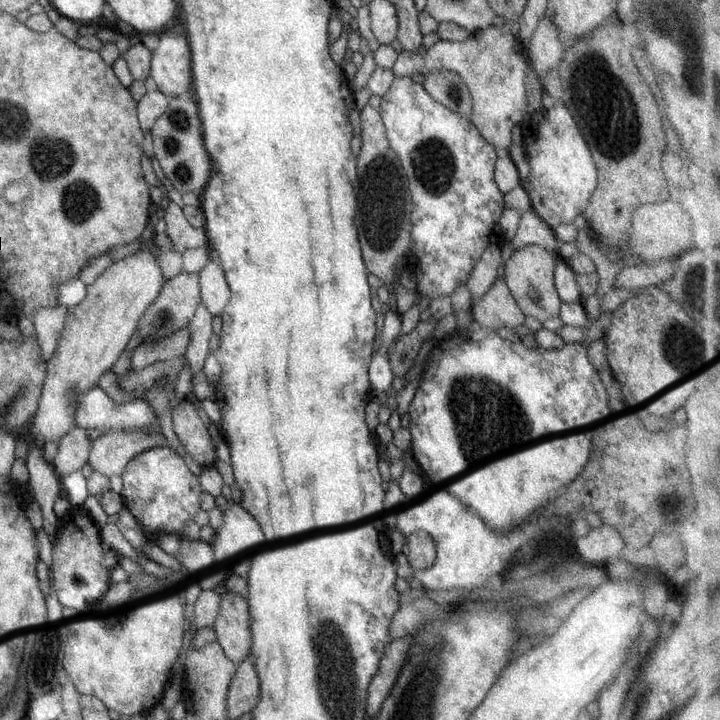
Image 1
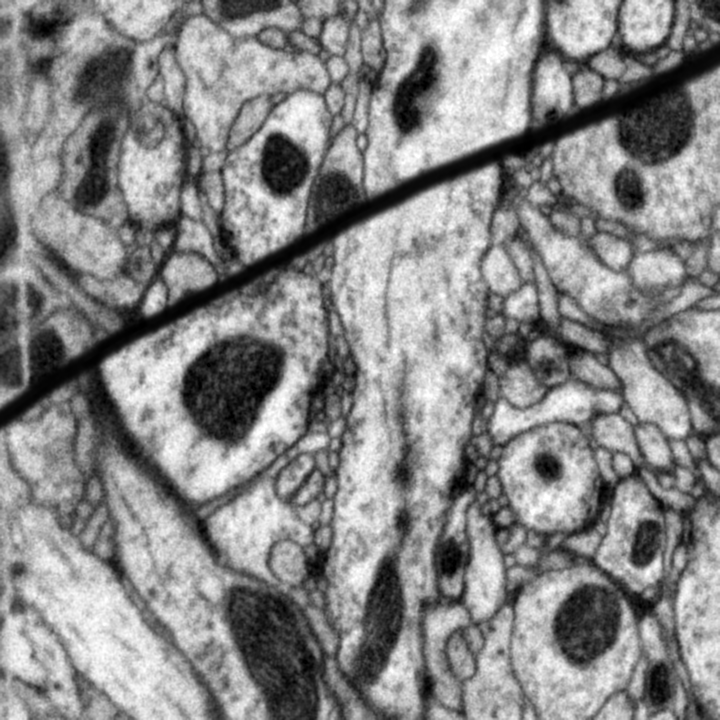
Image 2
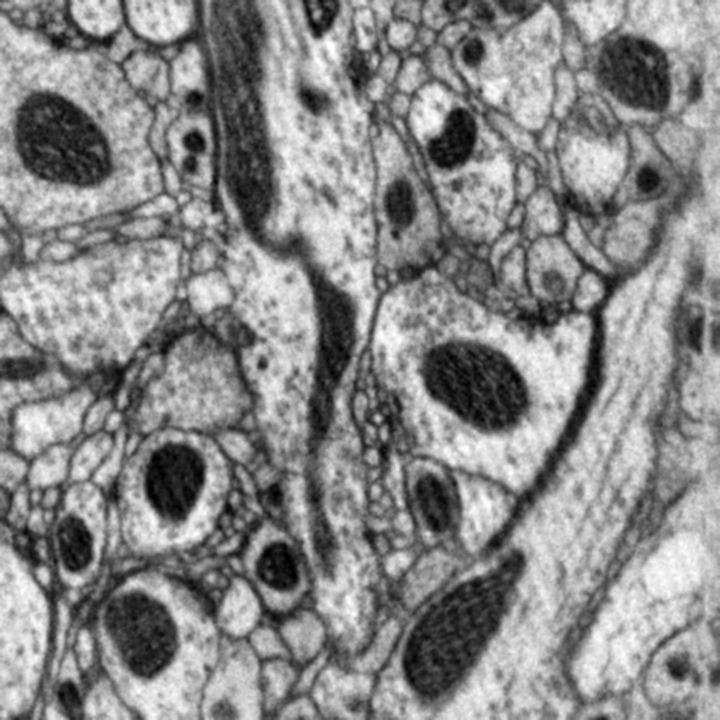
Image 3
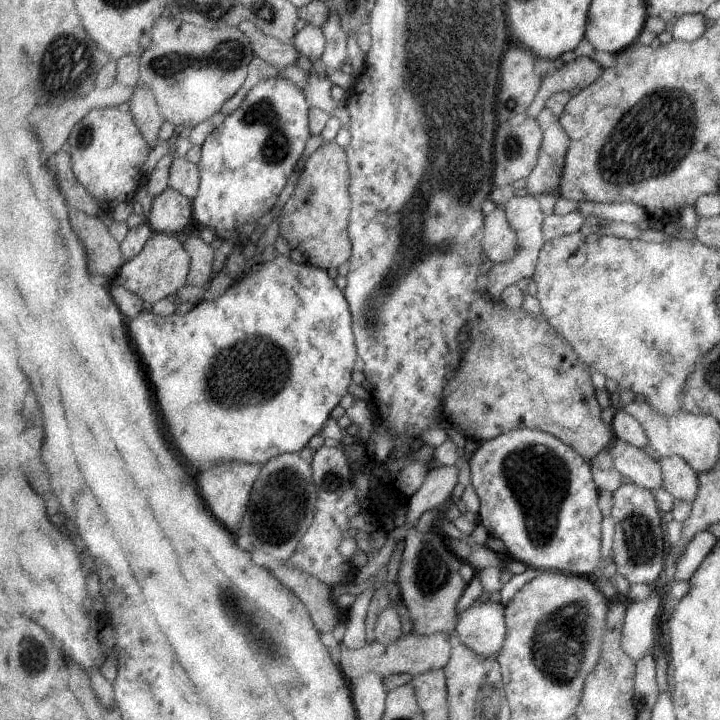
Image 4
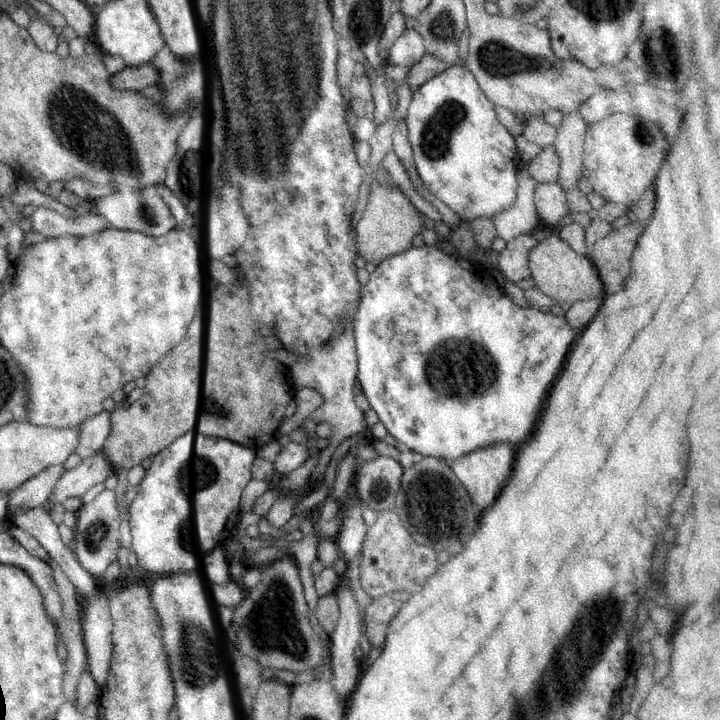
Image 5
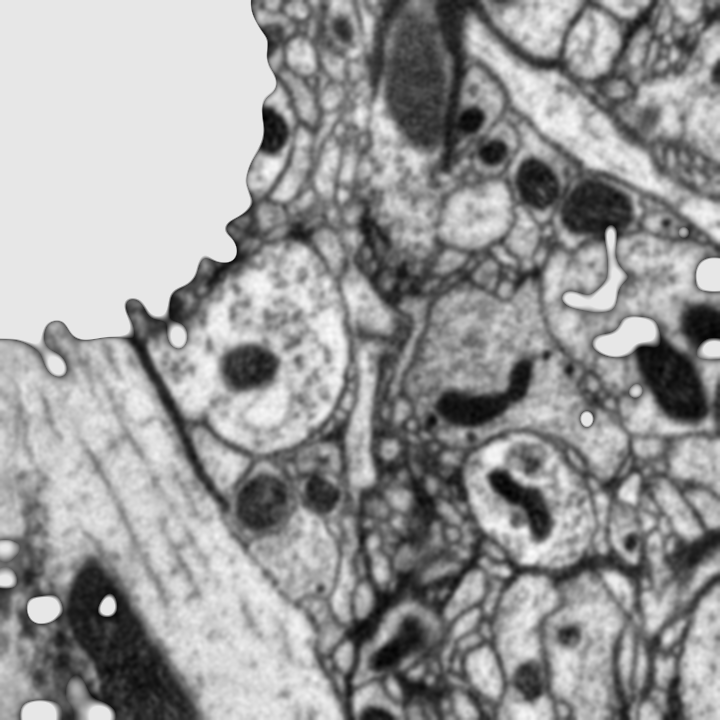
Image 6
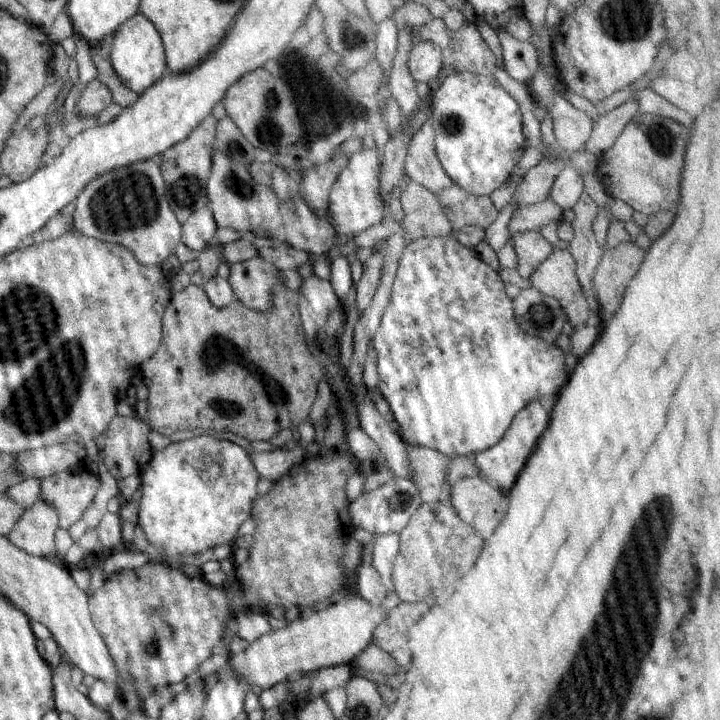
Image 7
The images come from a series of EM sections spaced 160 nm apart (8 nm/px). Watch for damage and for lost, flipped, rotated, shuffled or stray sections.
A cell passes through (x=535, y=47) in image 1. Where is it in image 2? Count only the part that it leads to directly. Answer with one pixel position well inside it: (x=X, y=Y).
(x=176, y=80)

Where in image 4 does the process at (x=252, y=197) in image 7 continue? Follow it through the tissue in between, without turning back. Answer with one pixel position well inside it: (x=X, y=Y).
(x=502, y=243)

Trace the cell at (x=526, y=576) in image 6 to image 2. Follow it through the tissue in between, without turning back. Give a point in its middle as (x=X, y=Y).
(x=576, y=640)

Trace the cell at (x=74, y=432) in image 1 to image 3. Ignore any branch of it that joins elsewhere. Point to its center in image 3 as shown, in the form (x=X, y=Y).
(x=48, y=471)

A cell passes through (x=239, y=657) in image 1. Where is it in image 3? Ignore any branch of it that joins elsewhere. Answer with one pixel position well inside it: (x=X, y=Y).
(x=277, y=677)

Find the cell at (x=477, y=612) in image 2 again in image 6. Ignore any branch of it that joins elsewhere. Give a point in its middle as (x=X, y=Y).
(x=483, y=670)

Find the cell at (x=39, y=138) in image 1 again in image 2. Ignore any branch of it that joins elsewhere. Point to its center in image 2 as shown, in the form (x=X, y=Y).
(x=654, y=113)

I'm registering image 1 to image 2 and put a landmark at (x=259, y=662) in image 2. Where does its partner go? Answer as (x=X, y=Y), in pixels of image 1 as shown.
(x=453, y=662)

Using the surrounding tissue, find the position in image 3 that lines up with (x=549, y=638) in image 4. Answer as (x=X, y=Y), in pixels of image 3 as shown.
(x=170, y=638)

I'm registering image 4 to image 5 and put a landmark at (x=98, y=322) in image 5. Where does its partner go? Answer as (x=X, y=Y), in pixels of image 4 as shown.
(x=639, y=324)

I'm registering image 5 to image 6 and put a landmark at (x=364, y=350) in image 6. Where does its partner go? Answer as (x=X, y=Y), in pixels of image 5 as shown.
(x=345, y=351)

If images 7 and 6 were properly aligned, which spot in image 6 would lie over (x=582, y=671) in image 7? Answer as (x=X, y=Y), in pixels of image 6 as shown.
(x=137, y=671)

